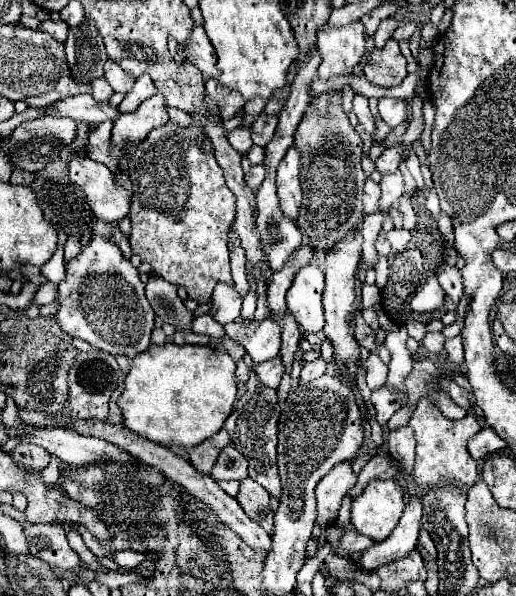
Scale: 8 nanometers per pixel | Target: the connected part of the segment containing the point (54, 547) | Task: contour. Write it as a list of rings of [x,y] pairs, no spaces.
[[[29,524],[25,528],[29,552],[61,570],[75,570],[81,564],[81,560],[69,548],[65,534],[57,526],[59,524]]]

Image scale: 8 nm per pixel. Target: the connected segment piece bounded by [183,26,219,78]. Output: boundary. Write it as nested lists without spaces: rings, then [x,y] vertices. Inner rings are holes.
[[[195,26],[191,36],[187,38],[187,44],[183,46],[185,50],[185,56],[187,60],[191,60],[191,64],[195,64],[203,76],[209,76],[209,78],[217,78],[219,76],[219,70],[215,68],[215,50],[213,50],[213,44],[211,40],[207,38],[203,26]]]

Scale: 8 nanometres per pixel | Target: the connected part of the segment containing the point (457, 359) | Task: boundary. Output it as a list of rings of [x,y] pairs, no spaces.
[[[455,336],[451,340],[445,342],[445,350],[447,350],[447,358],[455,364],[461,364],[463,362],[463,344],[461,344],[461,336]]]

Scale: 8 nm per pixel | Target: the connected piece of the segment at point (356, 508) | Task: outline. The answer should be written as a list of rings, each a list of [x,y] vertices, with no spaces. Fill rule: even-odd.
[[[371,480],[363,494],[353,498],[353,528],[375,542],[387,540],[403,514],[403,494],[403,488],[395,480]]]

